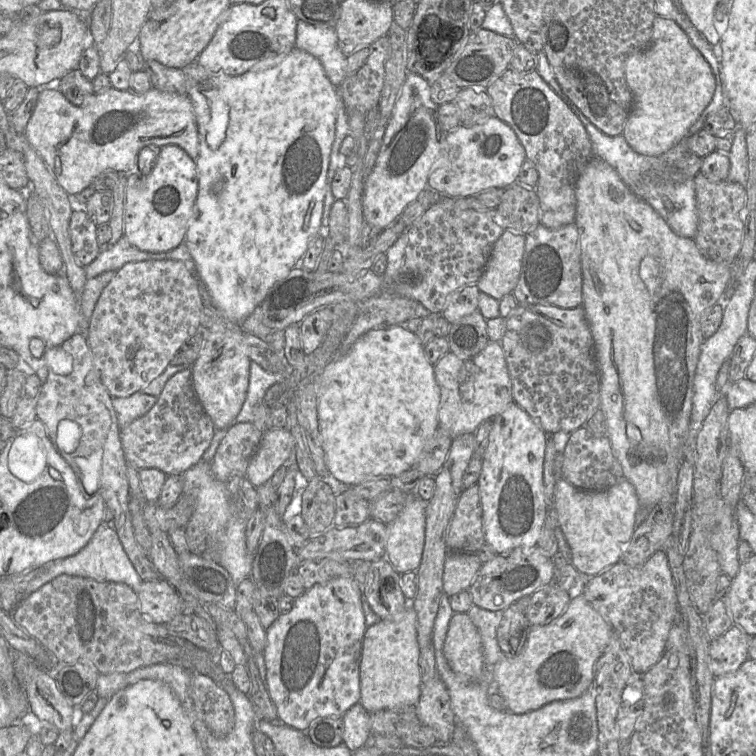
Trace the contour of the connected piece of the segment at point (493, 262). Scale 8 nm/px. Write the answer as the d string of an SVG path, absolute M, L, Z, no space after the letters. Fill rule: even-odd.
M504 230L477 282L480 292L498 301L511 294L520 277L524 251L525 235Z

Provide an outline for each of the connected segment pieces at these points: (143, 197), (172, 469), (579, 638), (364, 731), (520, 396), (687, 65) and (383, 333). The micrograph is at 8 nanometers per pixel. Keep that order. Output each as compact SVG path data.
M168 144L162 146L158 160L147 176L127 175L124 206L124 237L139 250L146 252L167 252L185 242L198 194L197 164L182 148Z
M186 367L166 382L148 413L121 429L120 439L128 464L136 469L156 468L168 476L182 475L197 464L214 433L215 427L194 391L191 367Z
M569 592L571 600L561 616L551 621L546 625L534 626L530 625L528 629L528 638L525 644L525 648L516 657L506 657L500 651L500 657L496 664L493 666L493 677L496 682L497 688L501 696L504 698L507 710L515 713L522 714L532 710L541 708L542 706L557 700L572 699L580 696L591 684L593 680L594 666L599 657L602 655L612 637L613 629L608 622L606 622L602 616L587 602L582 593Z
M357 703L344 714L343 721L343 742L351 752L356 752L371 736L370 713Z
M550 304L518 305L506 318L506 331L500 341L503 348L509 376L512 383L512 395L515 404L519 405L547 433L564 431L573 433L584 426L600 406L600 378L596 362L593 337L583 307L561 308Z
M658 15L653 21L649 46L630 54L625 60L625 77L632 93L633 105L622 134L634 151L648 156L658 156L667 152L687 136L690 126L711 101L715 89L711 67L691 44L686 33L675 21Z
M404 325L380 327L368 331L343 356L328 364L322 375L318 415L329 475L341 484L353 486L367 481L392 478L409 470L419 457L426 442L438 428L439 403L440 389L435 379L434 366L426 359L424 346L417 335L405 328Z

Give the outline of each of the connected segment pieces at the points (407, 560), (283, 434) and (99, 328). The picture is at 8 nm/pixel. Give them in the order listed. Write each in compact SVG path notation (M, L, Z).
M406 493L407 501L399 515L387 525L385 558L400 575L417 571L422 560L425 545L426 503L414 493Z
M270 428L251 458L246 479L258 487L272 478L276 471L295 455L295 440L288 429Z
M145 260L131 262L119 269L103 289L88 324L86 340L95 369L113 398L129 397L140 392L160 376L184 342L200 326L202 300L199 279L179 260Z

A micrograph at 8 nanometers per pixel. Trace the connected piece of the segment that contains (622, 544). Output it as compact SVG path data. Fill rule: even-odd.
M559 478L554 486L554 506L559 527L572 552L571 564L582 577L601 574L621 561L634 533L640 508L632 483L624 479L603 491L583 491Z

